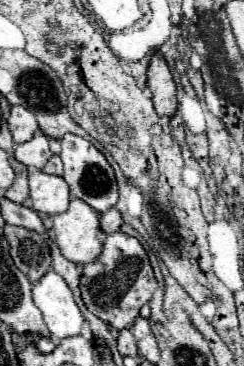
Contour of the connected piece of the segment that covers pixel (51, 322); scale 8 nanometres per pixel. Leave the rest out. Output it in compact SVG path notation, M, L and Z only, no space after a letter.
M54 270L34 284L34 304L40 308L44 322L54 338L62 340L80 334L84 326L84 316L74 302L74 294Z

